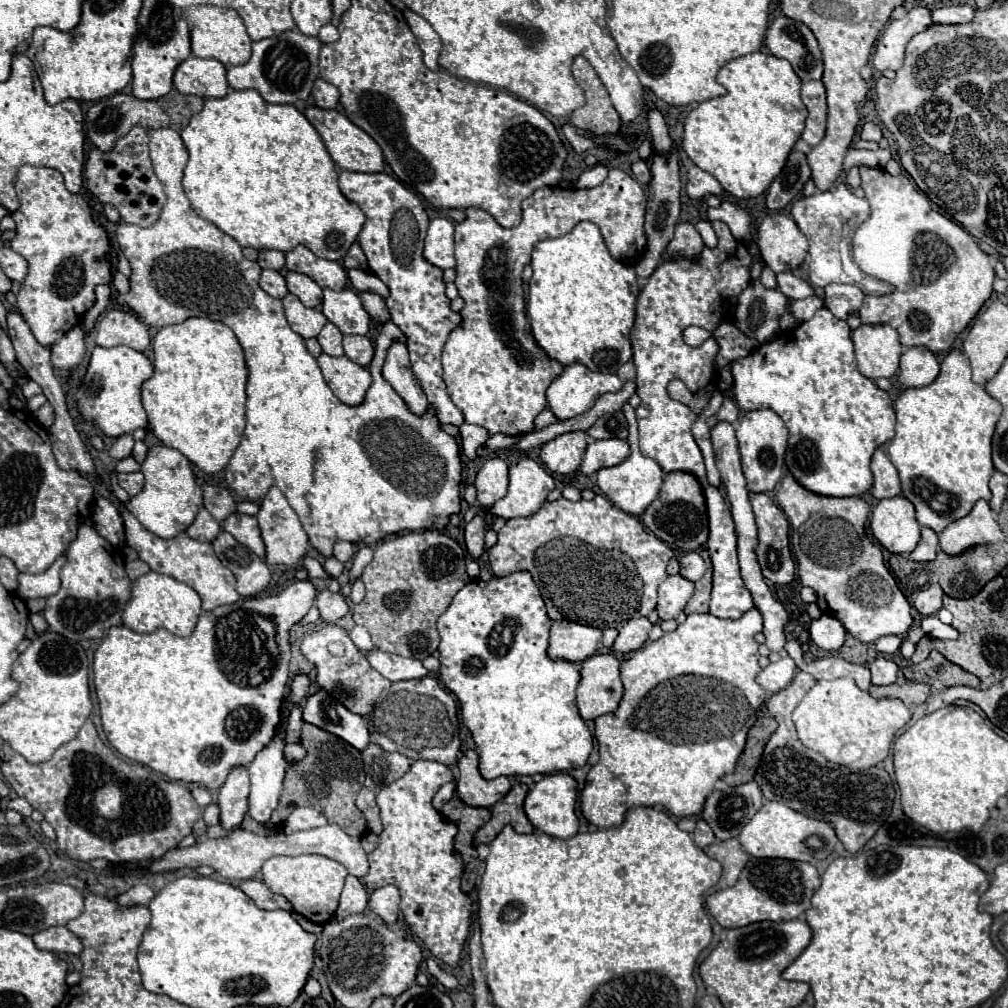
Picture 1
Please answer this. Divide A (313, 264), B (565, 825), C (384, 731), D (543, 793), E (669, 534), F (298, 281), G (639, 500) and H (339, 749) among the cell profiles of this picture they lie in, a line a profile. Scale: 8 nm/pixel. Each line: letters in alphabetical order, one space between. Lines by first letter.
A
B D
C
E
F
G
H

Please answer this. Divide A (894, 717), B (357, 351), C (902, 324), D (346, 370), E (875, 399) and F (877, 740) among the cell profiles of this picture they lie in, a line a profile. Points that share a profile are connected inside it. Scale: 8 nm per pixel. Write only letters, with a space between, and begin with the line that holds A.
A F
B
C
D
E

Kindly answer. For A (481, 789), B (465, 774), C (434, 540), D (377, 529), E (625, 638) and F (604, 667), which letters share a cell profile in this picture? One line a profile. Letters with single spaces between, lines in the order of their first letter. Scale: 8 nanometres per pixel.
A B
C
D
E
F

